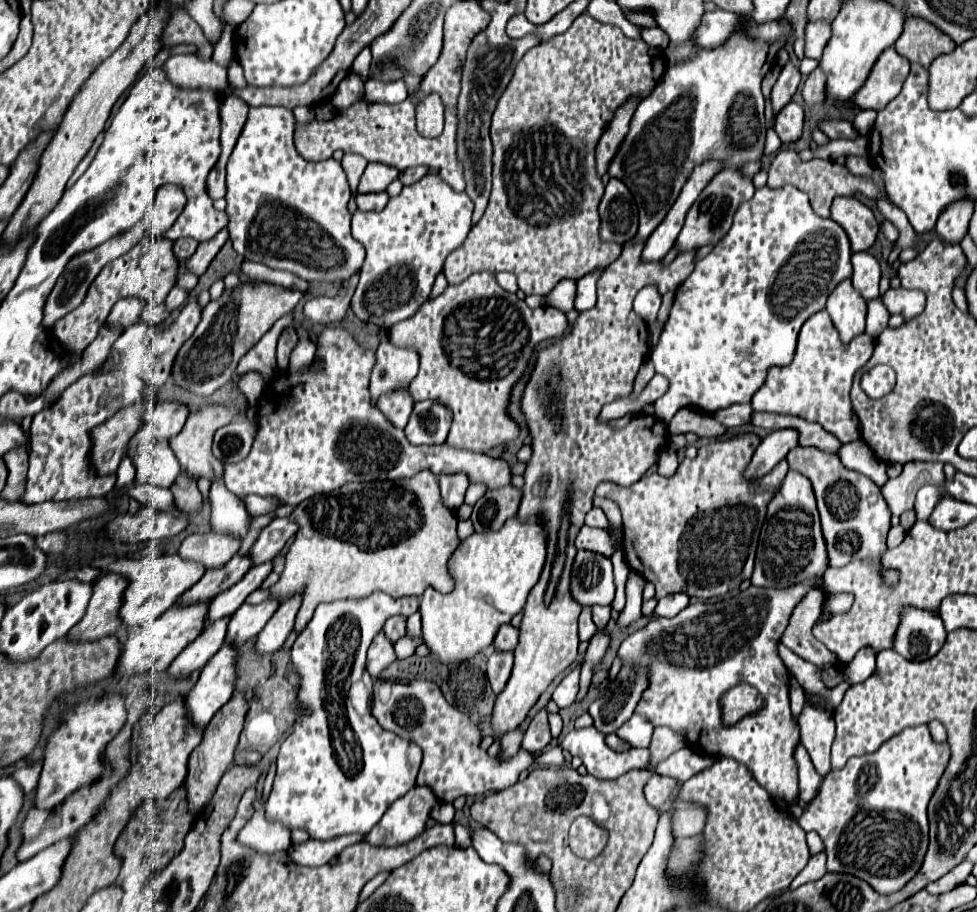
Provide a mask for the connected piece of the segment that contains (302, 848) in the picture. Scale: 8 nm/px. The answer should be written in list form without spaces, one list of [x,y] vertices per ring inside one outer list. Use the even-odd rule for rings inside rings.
[[[349,834],[328,841],[318,841],[318,839],[308,839],[306,843],[292,845],[288,849],[288,855],[296,861],[297,865],[326,865],[330,859],[337,856],[342,849],[347,846],[363,841],[364,835]]]

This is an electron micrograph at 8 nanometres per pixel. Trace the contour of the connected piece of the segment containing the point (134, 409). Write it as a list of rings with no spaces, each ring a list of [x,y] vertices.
[[[142,399],[132,403],[130,407],[118,411],[112,419],[98,425],[92,433],[92,465],[100,475],[116,473],[122,457],[126,455],[126,443],[130,443],[130,435],[142,423],[142,415],[148,409],[150,399]]]

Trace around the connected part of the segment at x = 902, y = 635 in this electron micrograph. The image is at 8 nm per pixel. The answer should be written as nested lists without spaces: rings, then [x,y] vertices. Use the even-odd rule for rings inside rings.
[[[906,607],[894,639],[894,651],[904,659],[922,661],[934,657],[946,641],[946,629],[940,615]]]

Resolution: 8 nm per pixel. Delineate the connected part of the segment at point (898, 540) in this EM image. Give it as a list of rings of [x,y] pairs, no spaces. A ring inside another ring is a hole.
[[[901,524],[891,526],[888,536],[887,536],[887,547],[892,549],[897,547],[902,543],[906,535],[906,530],[901,526]]]

